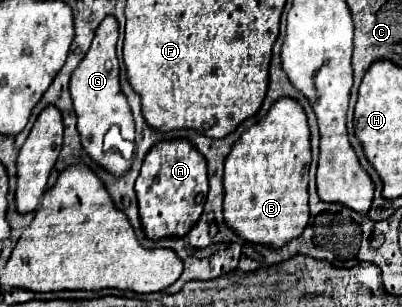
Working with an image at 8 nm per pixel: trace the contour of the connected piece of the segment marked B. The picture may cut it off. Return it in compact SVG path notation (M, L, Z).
M292 98L278 100L266 118L248 128L236 142L224 164L224 222L246 242L282 248L298 238L310 220L308 210L308 168L310 168L310 130L302 106Z

